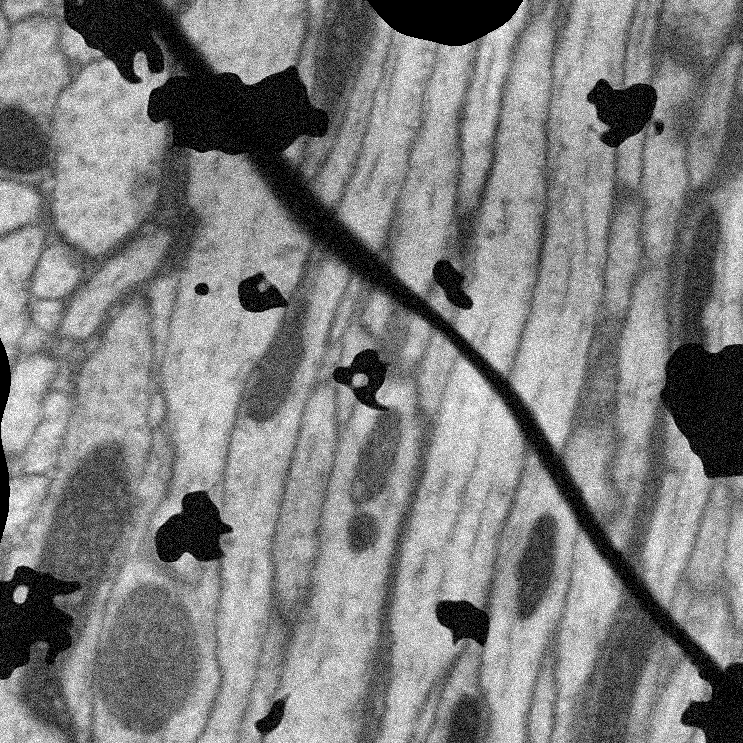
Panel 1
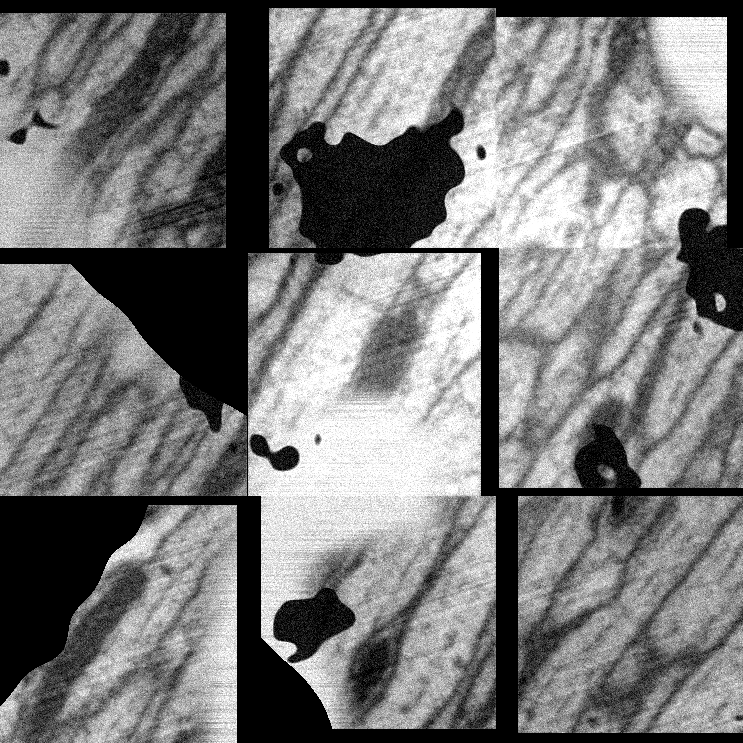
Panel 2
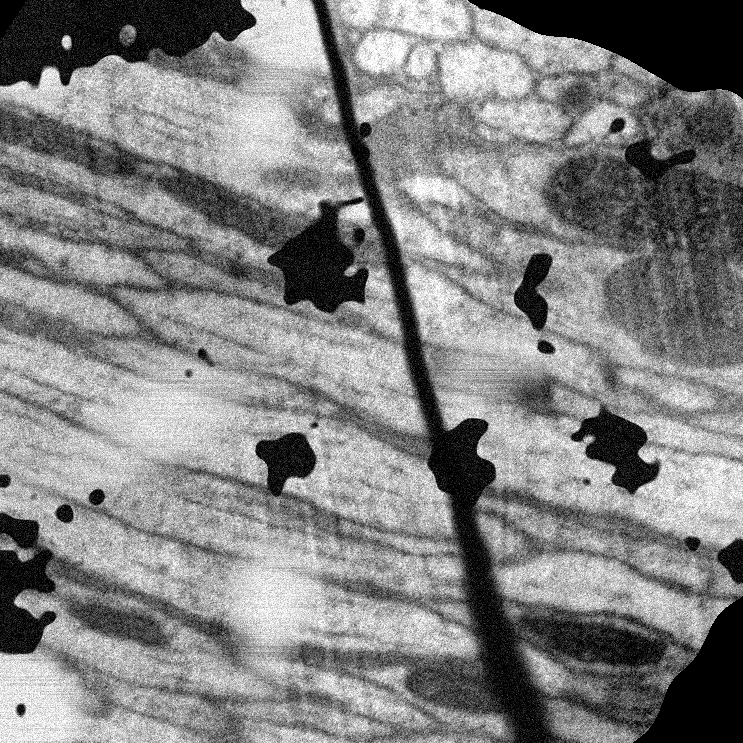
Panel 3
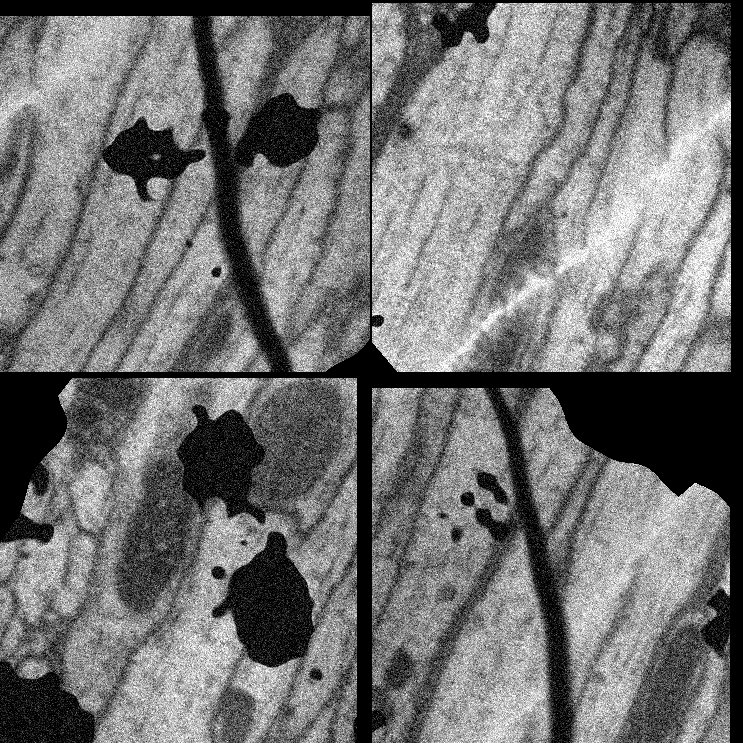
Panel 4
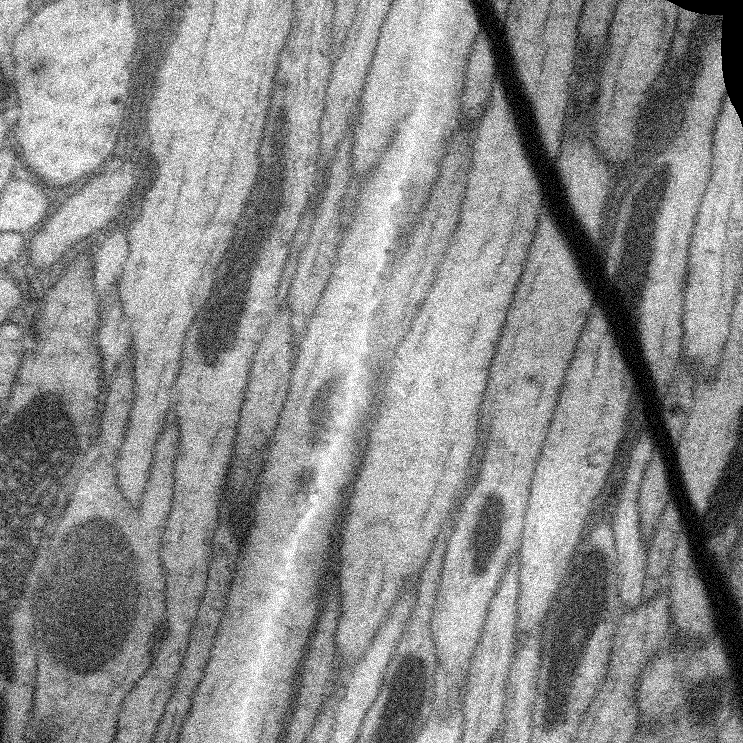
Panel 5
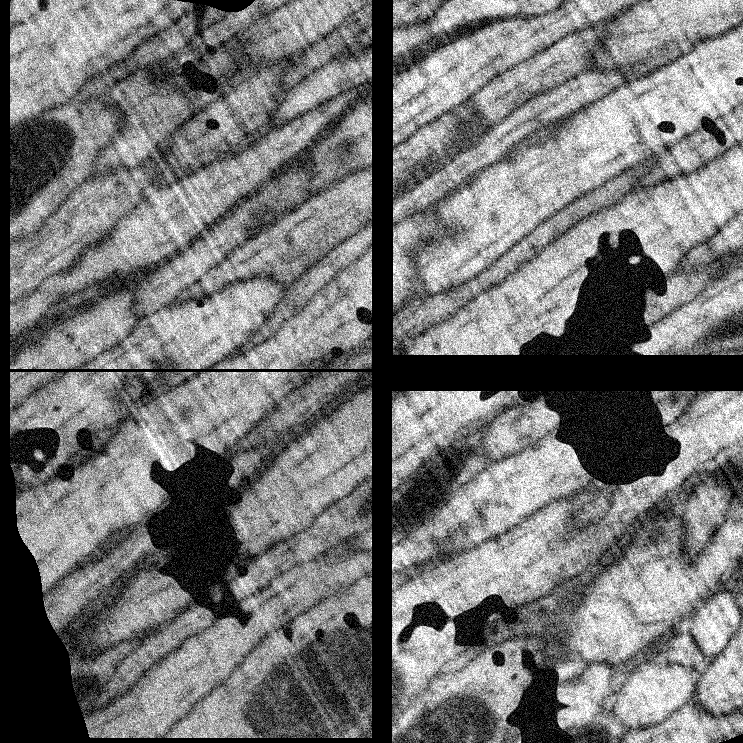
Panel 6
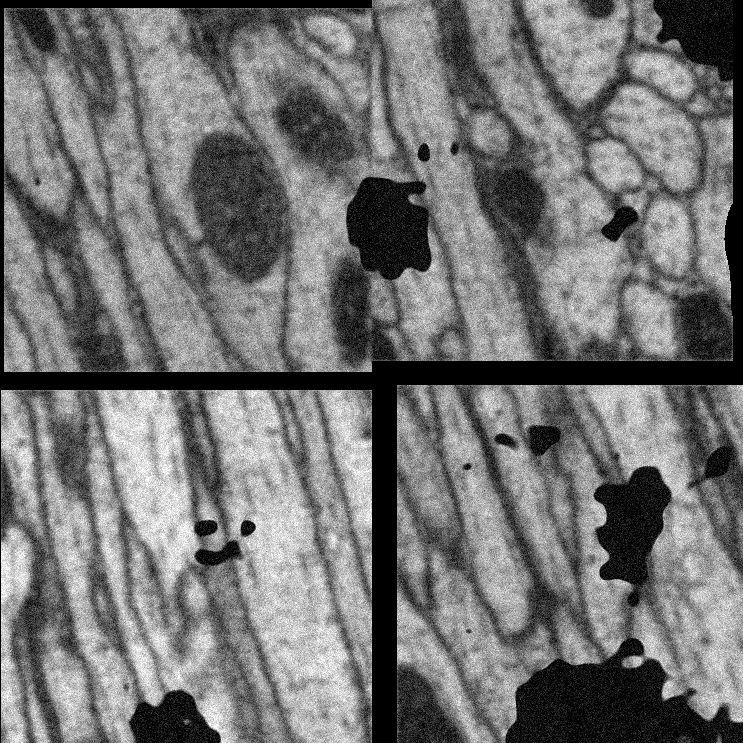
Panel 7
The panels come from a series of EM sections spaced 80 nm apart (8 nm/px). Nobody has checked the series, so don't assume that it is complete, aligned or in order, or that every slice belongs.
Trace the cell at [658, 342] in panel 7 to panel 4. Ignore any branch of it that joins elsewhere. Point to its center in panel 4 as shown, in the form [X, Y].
[70, 596]

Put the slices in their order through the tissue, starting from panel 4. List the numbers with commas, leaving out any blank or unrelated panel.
4, 1, 5, 3, 2, 6, 7

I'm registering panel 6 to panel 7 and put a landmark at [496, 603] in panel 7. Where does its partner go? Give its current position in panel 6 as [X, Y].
[156, 210]

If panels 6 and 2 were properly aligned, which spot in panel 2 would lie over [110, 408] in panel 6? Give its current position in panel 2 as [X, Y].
[370, 627]

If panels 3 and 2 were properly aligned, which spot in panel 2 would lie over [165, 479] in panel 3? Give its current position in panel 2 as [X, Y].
[639, 721]

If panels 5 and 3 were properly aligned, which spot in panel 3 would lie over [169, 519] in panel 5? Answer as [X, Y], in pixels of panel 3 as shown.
[576, 338]

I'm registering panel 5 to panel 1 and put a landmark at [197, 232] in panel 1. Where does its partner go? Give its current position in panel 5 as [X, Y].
[143, 185]

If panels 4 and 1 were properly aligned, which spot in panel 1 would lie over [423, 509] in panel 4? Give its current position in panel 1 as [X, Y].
[290, 678]

